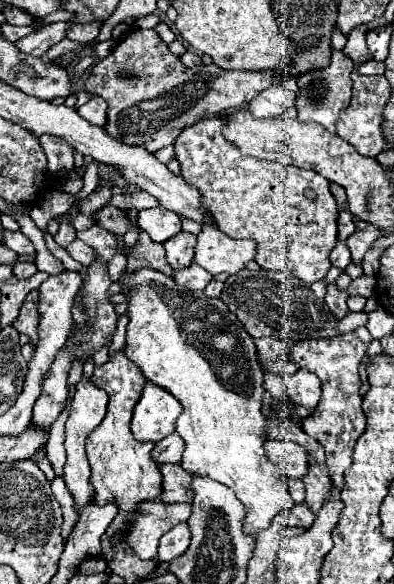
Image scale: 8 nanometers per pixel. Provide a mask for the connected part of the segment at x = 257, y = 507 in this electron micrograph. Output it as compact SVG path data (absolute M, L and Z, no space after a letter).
M139 269L139 271L123 271L121 273L121 293L127 297L127 317L129 317L129 325L127 325L127 345L125 345L125 357L129 361L133 361L141 373L145 375L147 381L153 381L157 383L159 387L167 389L169 393L173 393L181 405L183 405L183 413L181 417L177 419L175 423L175 431L183 437L185 441L185 453L183 453L183 461L181 465L191 473L191 475L207 475L227 487L231 487L237 495L237 499L241 499L241 503L245 505L247 509L247 515L245 515L245 533L251 533L253 537L261 531L261 529L267 529L269 523L273 521L273 517L281 511L287 511L293 507L293 499L289 495L289 489L285 485L285 477L281 475L281 471L277 471L277 467L273 467L267 457L265 457L265 449L263 449L263 443L265 443L265 417L261 415L261 399L263 399L263 369L259 367L259 361L257 361L257 351L255 351L255 343L253 343L253 337L241 327L241 323L237 321L237 317L225 307L225 303L221 299L211 299L207 297L203 291L191 291L191 289L185 289L181 285L175 283L173 277L161 273L161 271L153 271L153 269Z

